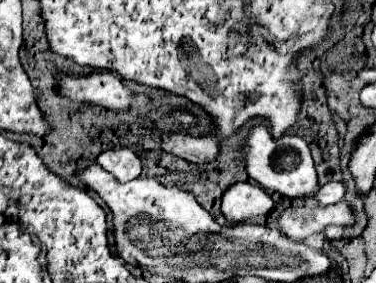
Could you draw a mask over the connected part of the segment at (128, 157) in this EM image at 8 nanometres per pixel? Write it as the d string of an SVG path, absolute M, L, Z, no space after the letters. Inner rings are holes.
M109 149L97 157L97 163L121 183L137 179L141 173L141 161L131 149Z

